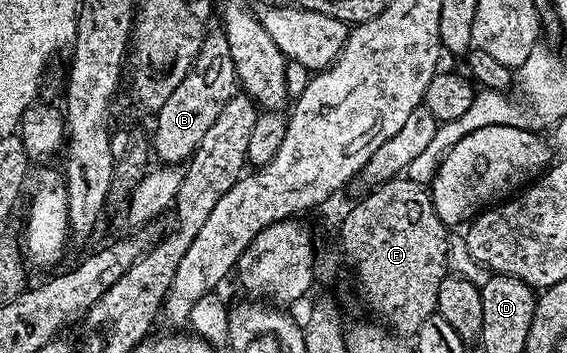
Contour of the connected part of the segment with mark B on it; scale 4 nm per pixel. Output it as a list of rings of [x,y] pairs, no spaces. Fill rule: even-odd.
[[[214,21],[207,26],[202,47],[186,73],[185,79],[177,90],[166,99],[154,121],[156,127],[152,131],[152,151],[163,164],[181,164],[187,162],[200,143],[218,114],[222,112],[229,99],[238,89],[234,59],[231,58],[230,43],[226,40],[225,31],[219,22]]]

